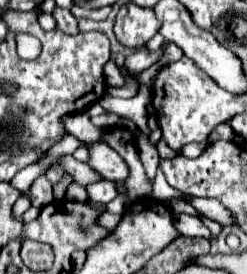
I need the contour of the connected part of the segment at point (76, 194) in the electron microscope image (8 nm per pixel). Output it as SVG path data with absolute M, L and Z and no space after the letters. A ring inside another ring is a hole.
M73 182L73 184L67 188L67 200L75 200L75 202L87 200L87 188L83 188L83 186L79 186L79 184Z

